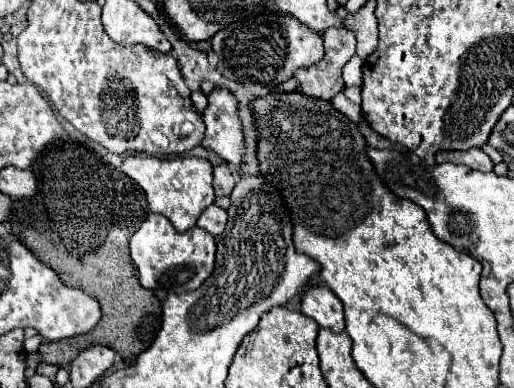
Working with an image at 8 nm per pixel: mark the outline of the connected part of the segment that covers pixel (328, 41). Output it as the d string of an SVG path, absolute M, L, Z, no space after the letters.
M330 28L324 38L324 58L308 68L298 68L294 80L298 82L294 92L300 92L318 100L332 100L344 88L342 66L356 52L354 32L344 28Z

